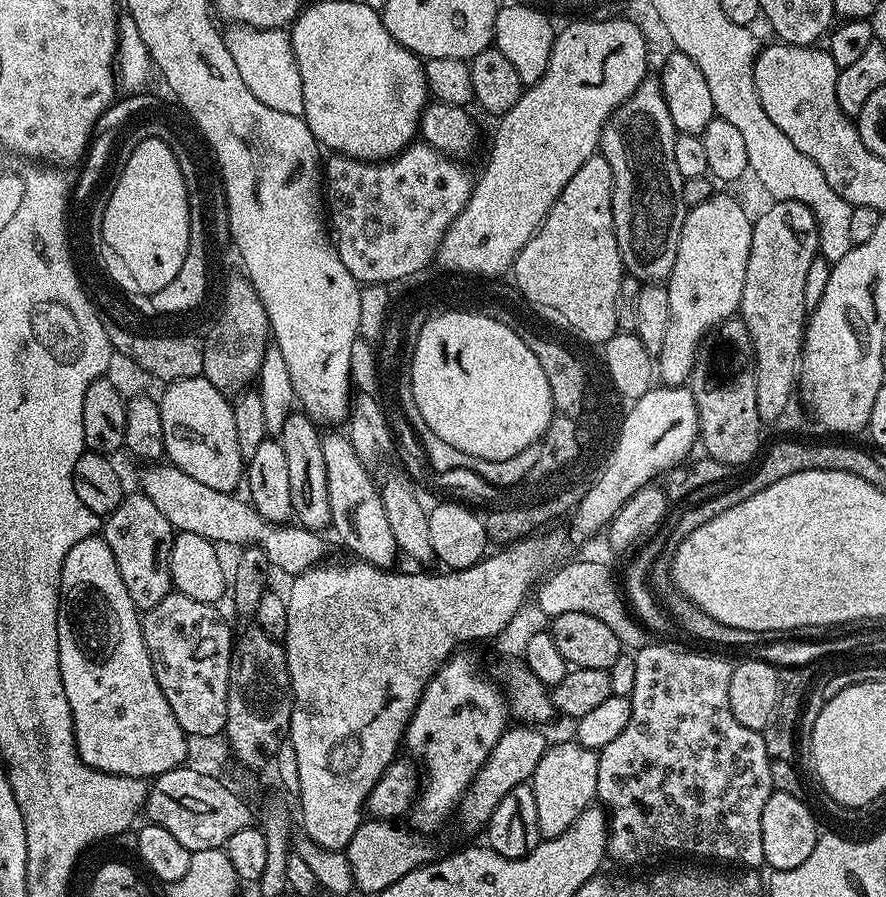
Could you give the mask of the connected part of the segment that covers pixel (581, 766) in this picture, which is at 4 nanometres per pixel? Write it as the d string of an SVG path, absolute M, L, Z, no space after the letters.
M575 742L569 744L549 743L546 754L542 754L542 762L538 762L538 770L534 770L530 781L537 807L538 830L545 840L562 834L562 830L570 830L574 818L582 814L582 810L593 807L597 799L599 755L593 749Z

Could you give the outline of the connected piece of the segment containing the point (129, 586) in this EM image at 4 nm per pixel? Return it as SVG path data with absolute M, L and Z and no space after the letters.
M129 491L124 501L103 521L102 535L106 546L110 546L114 554L114 562L118 562L122 582L126 582L126 594L130 594L137 609L147 610L158 606L158 602L173 591L170 550L174 529L166 514L162 514L162 510L158 510L158 506L154 506L144 492Z

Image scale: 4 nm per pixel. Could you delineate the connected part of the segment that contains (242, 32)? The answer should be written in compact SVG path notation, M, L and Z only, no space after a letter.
M232 26L223 33L226 50L230 50L242 82L258 102L270 106L270 110L282 110L282 114L303 116L302 74L298 70L296 55L292 49L291 35L282 28L250 28Z

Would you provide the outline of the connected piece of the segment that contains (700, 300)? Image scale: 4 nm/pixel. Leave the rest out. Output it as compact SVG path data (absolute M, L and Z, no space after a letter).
M714 194L702 206L687 209L674 270L666 281L670 323L658 357L658 376L665 385L687 385L700 341L723 320L731 320L739 313L742 286L746 286L752 225L747 210L732 196Z

